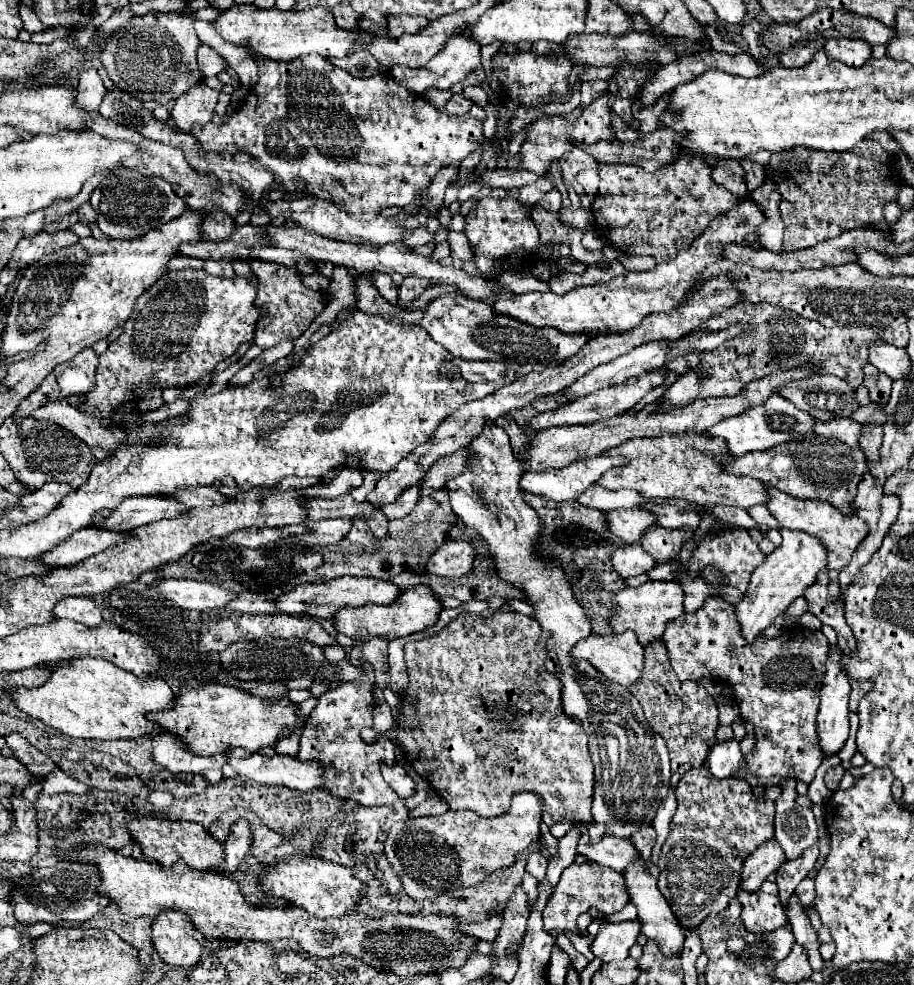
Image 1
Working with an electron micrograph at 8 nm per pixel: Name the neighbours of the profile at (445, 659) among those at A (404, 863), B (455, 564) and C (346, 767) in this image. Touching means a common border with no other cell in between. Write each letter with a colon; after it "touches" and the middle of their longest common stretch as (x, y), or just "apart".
A: touches (508, 809)
B: apart
C: touches (390, 740)

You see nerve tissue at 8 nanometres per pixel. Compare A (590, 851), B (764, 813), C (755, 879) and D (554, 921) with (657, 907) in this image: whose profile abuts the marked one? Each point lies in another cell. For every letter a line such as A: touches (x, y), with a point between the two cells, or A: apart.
A: touches (630, 864)
B: touches (669, 905)
C: apart
D: touches (626, 887)

